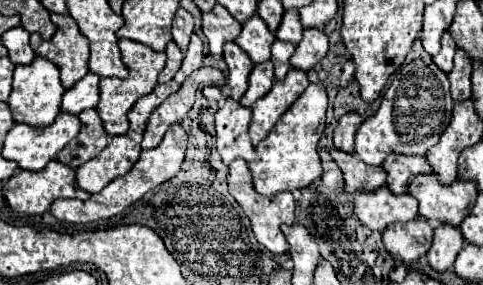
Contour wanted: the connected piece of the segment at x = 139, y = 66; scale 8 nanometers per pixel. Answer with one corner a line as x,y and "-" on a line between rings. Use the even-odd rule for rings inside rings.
120,38
118,42
120,52
122,52
122,60
130,70
130,76
126,80
120,78
102,78
100,80
100,102
96,106
102,122
104,122
104,130
112,136
116,134
124,134
130,128
128,122
128,112
130,108
136,104
136,100
144,94
150,94
154,90
154,86
158,84
158,74
166,64
166,54
164,52
156,52
156,50
148,50
148,46
140,44
140,42
132,42
128,38

